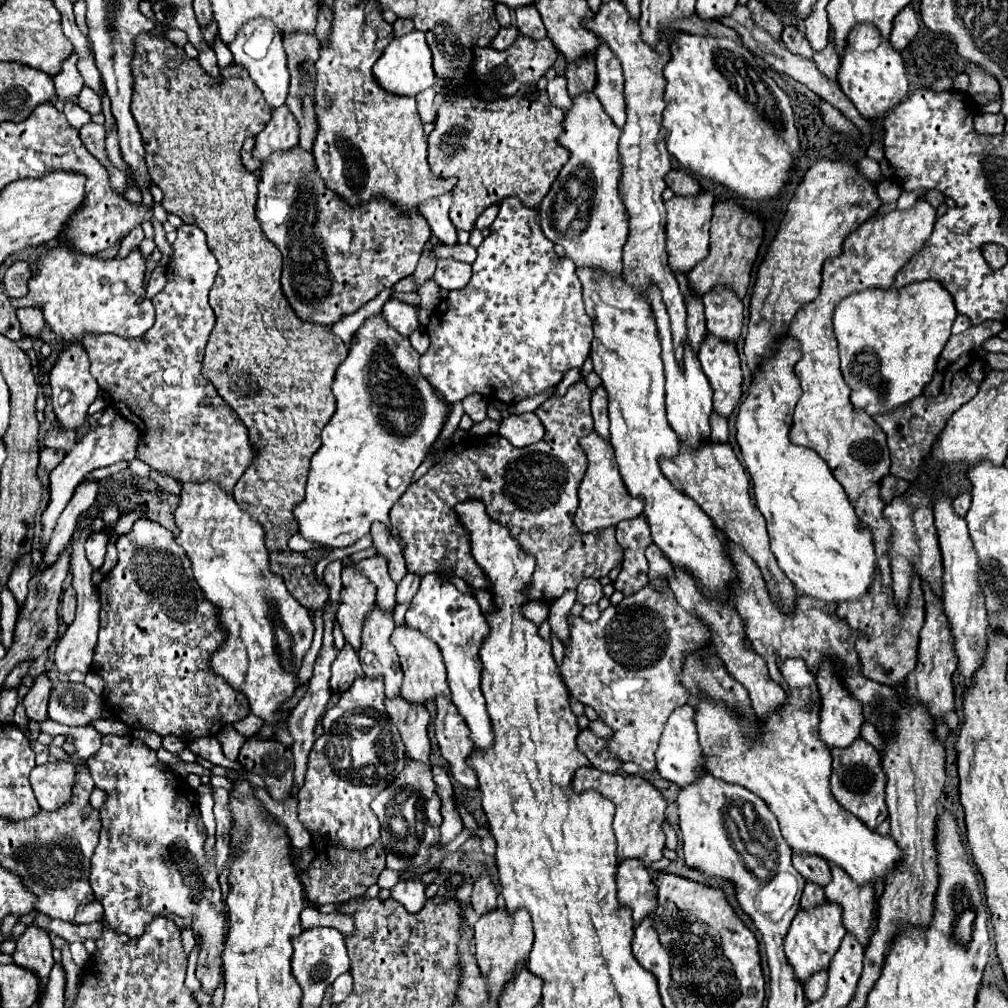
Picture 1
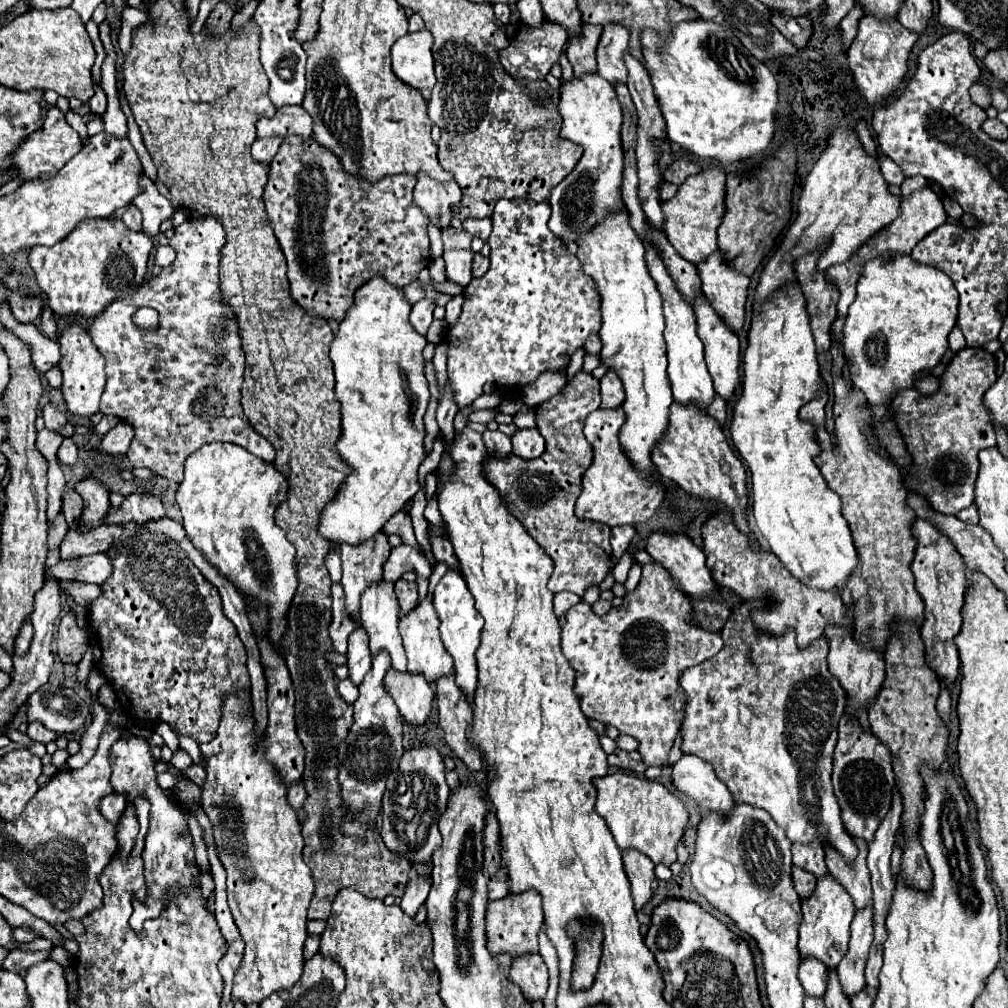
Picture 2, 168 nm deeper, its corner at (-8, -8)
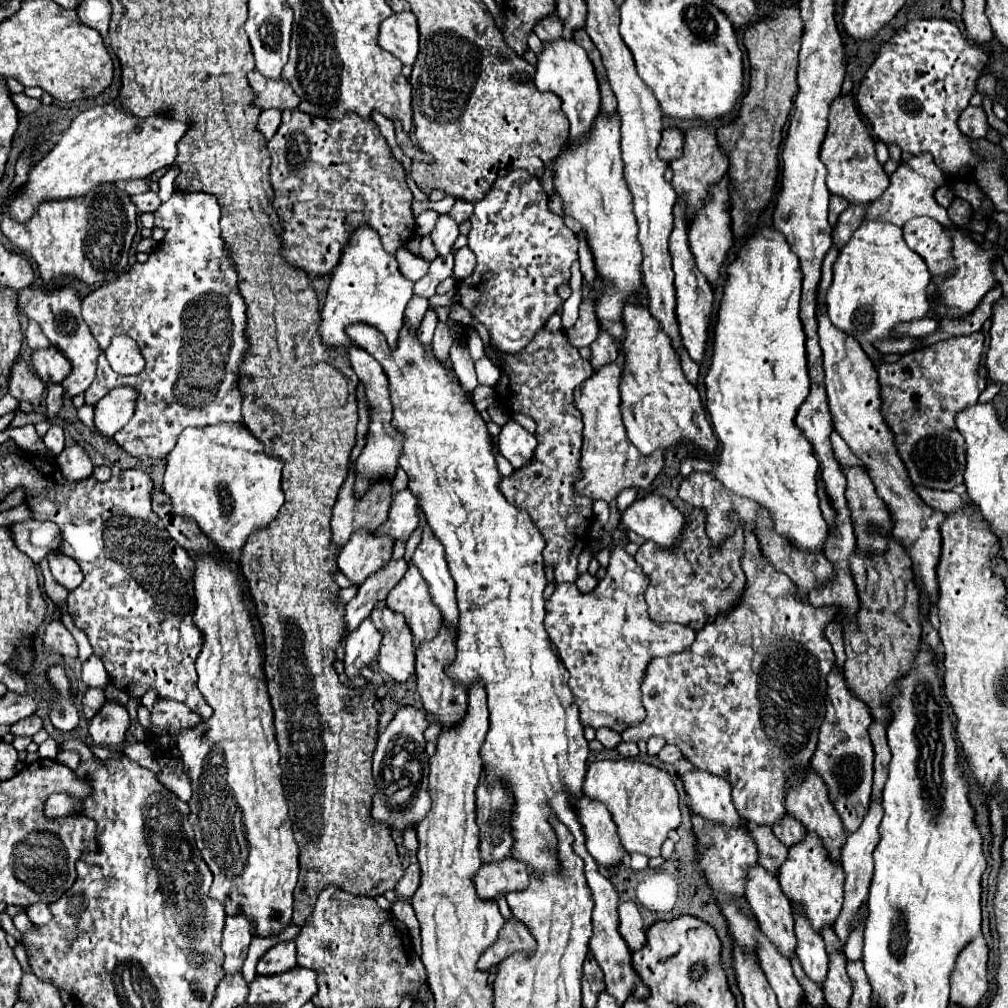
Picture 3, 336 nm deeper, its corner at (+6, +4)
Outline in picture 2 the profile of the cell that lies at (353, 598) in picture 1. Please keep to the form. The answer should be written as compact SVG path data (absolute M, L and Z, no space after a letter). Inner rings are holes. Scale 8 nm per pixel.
M380 531L378 535L374 535L372 539L352 547L352 545L342 545L340 547L340 555L342 555L342 585L344 585L344 593L346 593L346 611L352 619L360 619L360 595L372 587L372 583L380 583L382 581L382 565L390 555L390 545L388 545L388 537Z

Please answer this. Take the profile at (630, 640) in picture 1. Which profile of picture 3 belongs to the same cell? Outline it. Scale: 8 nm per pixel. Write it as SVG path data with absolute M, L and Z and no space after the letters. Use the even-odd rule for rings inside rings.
M626 543L612 547L610 565L606 569L606 577L596 585L594 591L582 593L576 583L556 583L554 593L546 601L546 631L554 643L564 667L570 673L570 689L574 695L574 703L580 709L580 723L592 729L610 727L622 733L628 727L634 727L646 719L646 709L642 705L640 681L646 671L646 665L654 657L666 657L684 651L692 645L696 633L694 629L678 623L654 623L648 617L648 607L644 601L646 591L646 575L638 567L632 555L626 553Z

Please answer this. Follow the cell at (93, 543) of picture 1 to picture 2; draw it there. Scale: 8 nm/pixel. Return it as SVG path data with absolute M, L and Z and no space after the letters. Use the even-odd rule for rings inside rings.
M106 553L86 555L84 559L60 561L52 567L45 568L45 577L58 577L58 579L72 579L82 583L96 583L102 585L104 579L112 573L112 563L108 561Z

